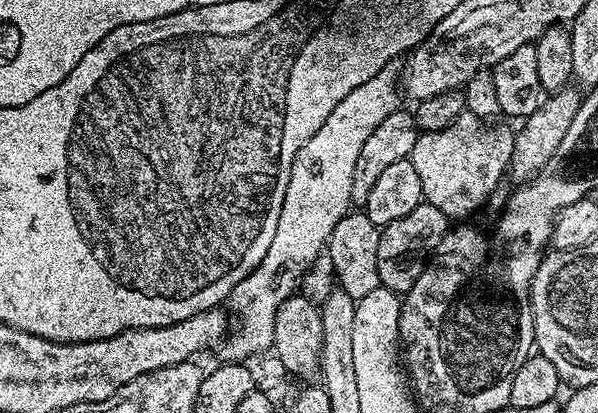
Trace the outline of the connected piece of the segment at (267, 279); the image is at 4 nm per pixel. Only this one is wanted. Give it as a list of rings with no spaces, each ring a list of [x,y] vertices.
[[[367,85],[352,89],[352,93],[348,97],[344,97],[344,101],[340,105],[336,105],[336,109],[332,109],[332,113],[328,113],[328,121],[324,121],[324,125],[320,125],[320,129],[316,129],[314,136],[308,141],[304,141],[304,145],[296,153],[288,177],[288,189],[284,193],[284,205],[280,209],[280,221],[276,225],[276,234],[272,237],[272,245],[268,245],[268,253],[264,253],[264,261],[260,261],[260,265],[256,265],[256,269],[252,269],[252,273],[248,273],[248,277],[244,277],[244,281],[236,284],[230,293],[228,303],[229,306],[234,306],[234,311],[238,314],[238,331],[232,332],[230,340],[223,345],[221,356],[223,360],[246,361],[249,360],[249,355],[258,355],[261,351],[269,352],[273,348],[273,330],[277,310],[280,309],[280,305],[285,299],[299,290],[299,284],[306,271],[309,270],[310,264],[316,261],[318,255],[321,255],[329,244],[332,229],[336,229],[336,221],[343,219],[352,207],[349,198],[352,193],[352,173],[356,170],[356,163],[346,163],[346,189],[344,187],[310,187],[310,189],[306,189],[306,171],[314,171],[314,143],[316,143],[318,151],[326,151],[330,147],[330,151],[334,149],[334,151],[358,153],[358,150],[364,145],[366,135],[372,133],[372,129],[376,125],[380,125],[380,121],[384,117],[388,117],[390,111],[399,110],[400,107],[400,103],[398,103],[400,91],[397,86],[394,86],[395,88],[378,86]]]

